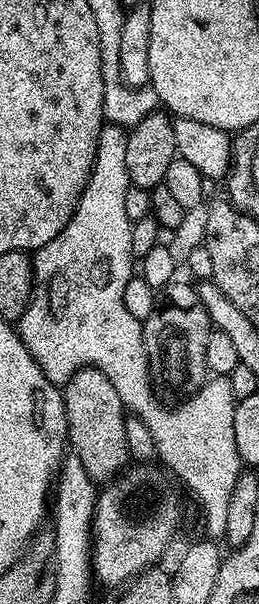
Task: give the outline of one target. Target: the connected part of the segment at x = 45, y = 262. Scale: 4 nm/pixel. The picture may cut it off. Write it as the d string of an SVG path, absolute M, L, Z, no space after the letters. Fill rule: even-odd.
M104 124L91 178L87 181L78 207L62 231L34 254L34 288L27 309L17 321L19 338L26 343L36 363L55 385L66 385L78 369L94 367L104 373L113 387L117 387L117 395L121 395L124 406L134 416L141 418L149 431L153 431L158 460L184 486L187 484L192 495L199 500L203 529L207 532L204 534L208 538L219 539L225 531L225 523L229 523L229 499L237 487L241 472L237 439L233 439L233 411L237 399L230 380L223 375L212 376L192 397L180 400L176 409L166 409L153 388L151 370L147 367L147 352L143 346L143 322L133 319L133 315L125 311L125 283L129 283L133 275L131 261L135 257L131 234L133 222L125 211L125 195L133 188L125 167L127 134L124 126Z

